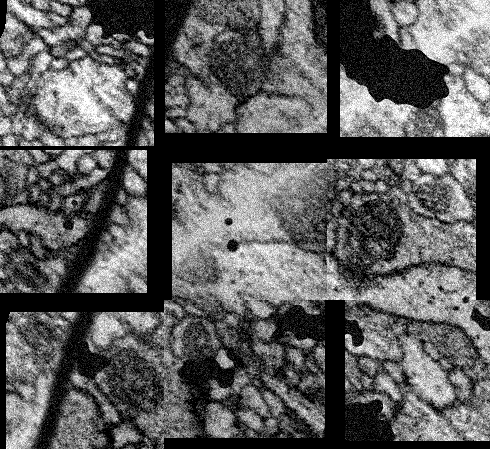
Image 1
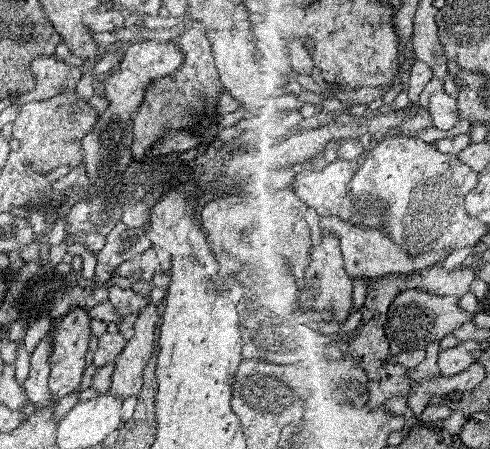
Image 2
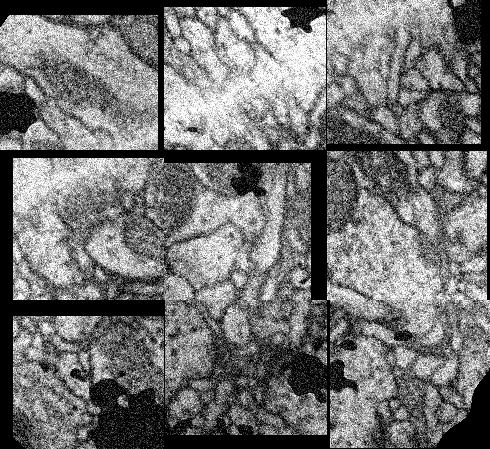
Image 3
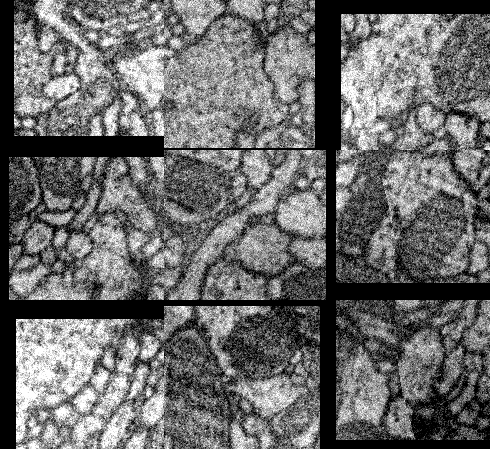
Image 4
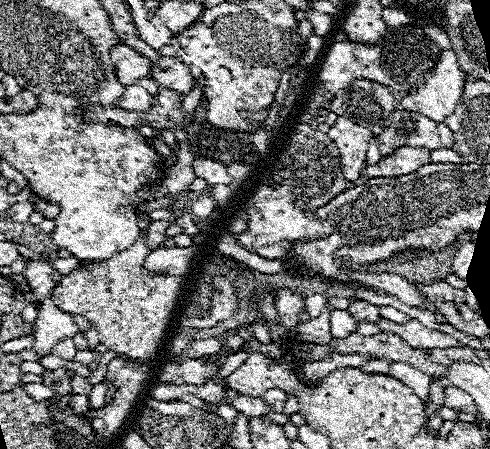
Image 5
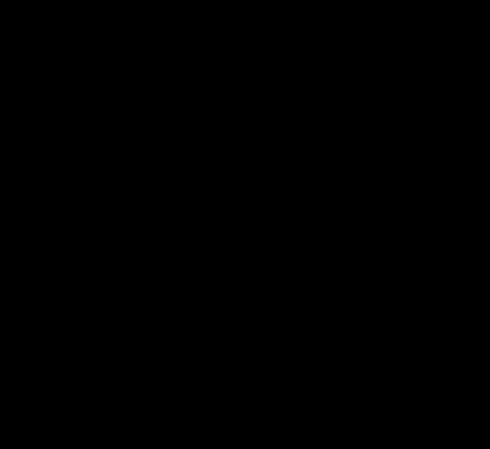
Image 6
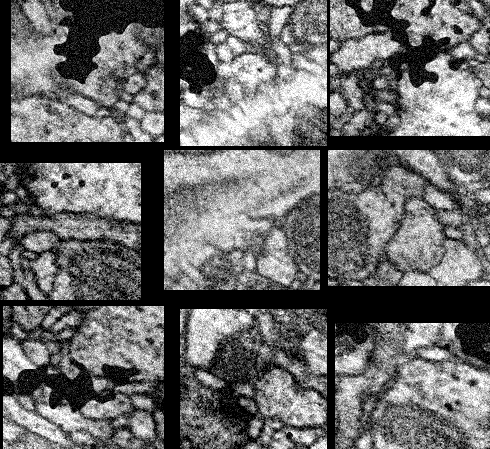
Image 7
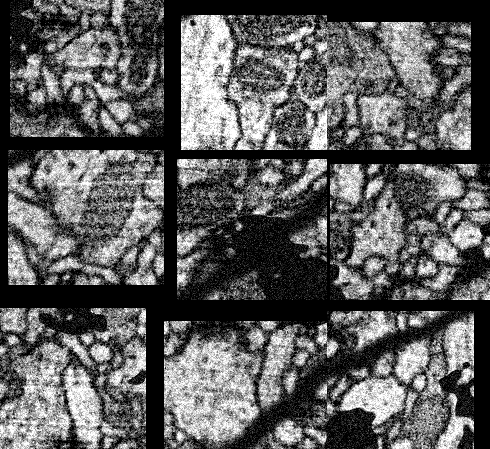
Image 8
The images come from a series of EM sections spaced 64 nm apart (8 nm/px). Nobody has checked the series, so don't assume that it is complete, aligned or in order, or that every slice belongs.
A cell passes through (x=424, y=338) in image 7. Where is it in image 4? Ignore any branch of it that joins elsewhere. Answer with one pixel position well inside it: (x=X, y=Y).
(x=312, y=251)

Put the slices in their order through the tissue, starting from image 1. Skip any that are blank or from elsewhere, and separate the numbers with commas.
1, 2, 8, 3, 7, 5, 4

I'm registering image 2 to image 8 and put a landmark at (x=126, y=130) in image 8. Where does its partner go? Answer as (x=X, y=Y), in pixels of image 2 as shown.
(x=116, y=288)

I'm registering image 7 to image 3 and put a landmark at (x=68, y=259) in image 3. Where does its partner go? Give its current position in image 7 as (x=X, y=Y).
(x=314, y=389)

